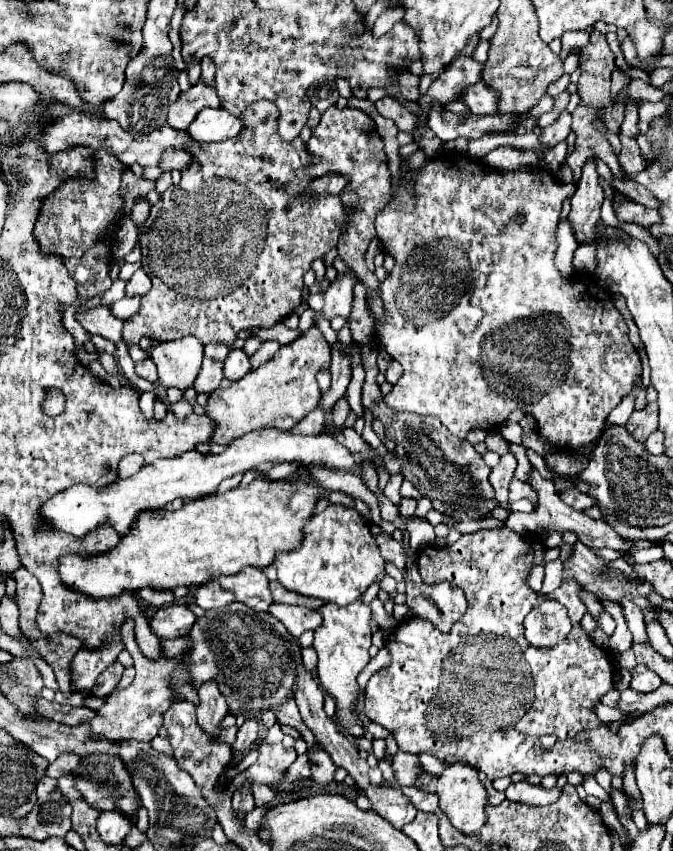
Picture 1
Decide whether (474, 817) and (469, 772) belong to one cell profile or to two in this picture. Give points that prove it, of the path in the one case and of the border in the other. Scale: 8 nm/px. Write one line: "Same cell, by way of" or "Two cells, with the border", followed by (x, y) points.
Same cell, by way of (472, 801)

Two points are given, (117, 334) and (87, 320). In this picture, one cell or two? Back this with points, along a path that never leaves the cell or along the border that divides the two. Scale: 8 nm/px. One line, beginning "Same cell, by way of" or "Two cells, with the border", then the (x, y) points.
Same cell, by way of (102, 325)

